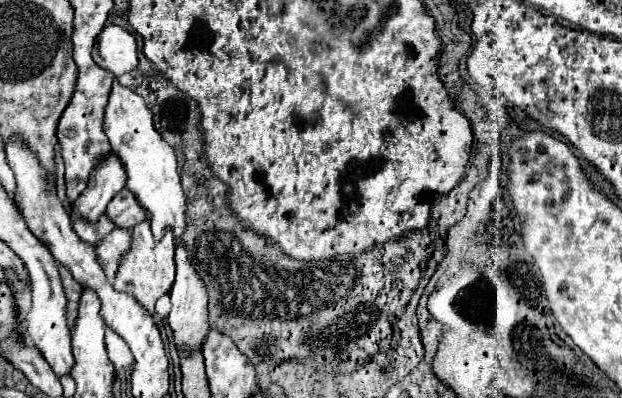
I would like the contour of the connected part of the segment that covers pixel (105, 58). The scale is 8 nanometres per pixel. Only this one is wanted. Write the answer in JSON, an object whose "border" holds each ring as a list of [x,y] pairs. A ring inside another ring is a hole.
{"border":[[[105,24],[97,36],[97,46],[92,51],[92,57],[101,68],[121,76],[137,66],[137,40],[121,26]]]}

